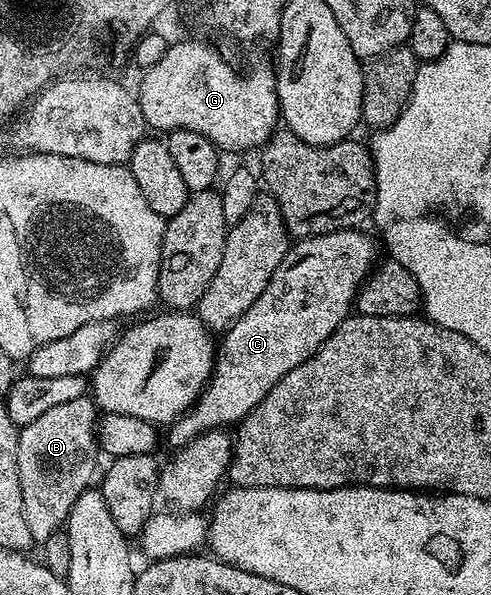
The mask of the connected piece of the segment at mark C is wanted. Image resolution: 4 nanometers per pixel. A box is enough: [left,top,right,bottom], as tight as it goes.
[168,228,375,448]

